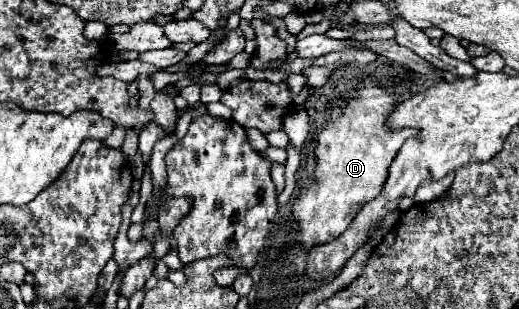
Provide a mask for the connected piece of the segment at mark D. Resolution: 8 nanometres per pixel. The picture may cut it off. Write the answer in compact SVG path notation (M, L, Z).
M362 75L358 99L350 101L342 117L328 123L318 135L318 145L314 151L318 161L314 171L316 185L302 191L292 207L292 215L300 223L300 233L296 235L298 243L310 249L314 245L322 245L340 237L360 211L360 205L380 195L380 187L388 177L388 167L396 157L396 151L408 137L416 135L408 129L390 131L384 125L386 115L392 111L396 101L396 93L390 93L378 85L372 75Z

